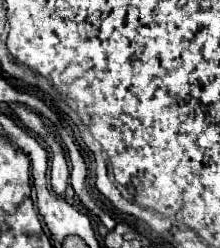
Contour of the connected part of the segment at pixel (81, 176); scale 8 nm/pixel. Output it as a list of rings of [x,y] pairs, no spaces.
[[[71,154],[71,173],[70,173],[70,184],[74,191],[77,192],[77,196],[81,198],[81,202],[101,218],[101,222],[113,230],[115,228],[115,220],[111,216],[107,216],[89,196],[87,192],[87,186],[85,186],[85,176],[87,176],[87,166],[85,166],[85,160],[81,154]]]

